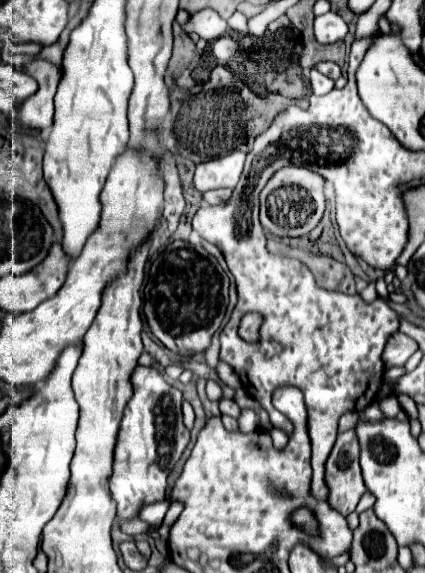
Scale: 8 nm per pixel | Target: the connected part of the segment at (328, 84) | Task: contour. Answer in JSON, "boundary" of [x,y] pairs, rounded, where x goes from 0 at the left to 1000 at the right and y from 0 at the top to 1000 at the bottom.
{"boundary":[[[729,122],[729,147],[734,147],[734,164],[744,168],[762,168],[786,154],[786,140],[776,140],[772,133],[753,129],[748,122]]]}

